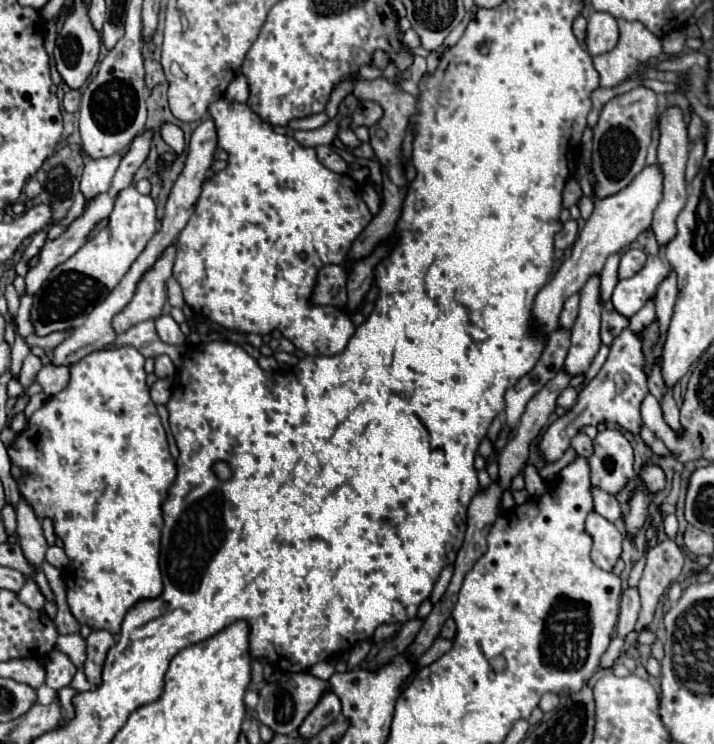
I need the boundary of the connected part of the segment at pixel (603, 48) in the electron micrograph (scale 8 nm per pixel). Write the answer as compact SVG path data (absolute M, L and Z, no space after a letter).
M594 13L588 19L586 45L590 55L612 51L618 43L618 23L610 13Z

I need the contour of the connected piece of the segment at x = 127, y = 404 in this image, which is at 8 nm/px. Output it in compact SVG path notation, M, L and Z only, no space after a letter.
M120 347L120 349L100 349L70 367L70 381L64 391L50 397L44 407L40 407L28 423L28 429L18 435L12 447L8 447L12 459L12 475L18 481L22 497L34 507L36 515L50 517L54 521L54 531L64 543L65 553L70 559L70 567L66 569L66 587L68 587L68 605L72 615L82 623L90 625L92 629L106 629L112 635L118 635L120 623L130 607L134 607L140 599L152 599L162 593L162 575L158 567L160 557L160 529L162 529L162 503L168 495L170 485L176 479L176 463L168 449L166 431L158 417L156 405L150 399L146 373L144 373L144 357L134 347Z

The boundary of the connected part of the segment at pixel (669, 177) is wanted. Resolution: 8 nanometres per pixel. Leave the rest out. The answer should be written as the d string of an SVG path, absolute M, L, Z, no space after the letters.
M668 107L660 113L660 145L658 145L658 165L664 171L664 197L660 205L656 207L654 219L652 219L652 231L660 247L664 247L670 239L674 239L676 217L682 211L688 197L688 187L686 187L686 177L684 177L686 161L688 161L688 131L682 119L682 111L678 107Z

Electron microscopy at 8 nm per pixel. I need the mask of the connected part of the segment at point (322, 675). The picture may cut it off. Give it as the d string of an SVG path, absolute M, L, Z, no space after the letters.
M324 660L310 668L309 673L322 680L329 680L335 673L335 664L330 660Z

